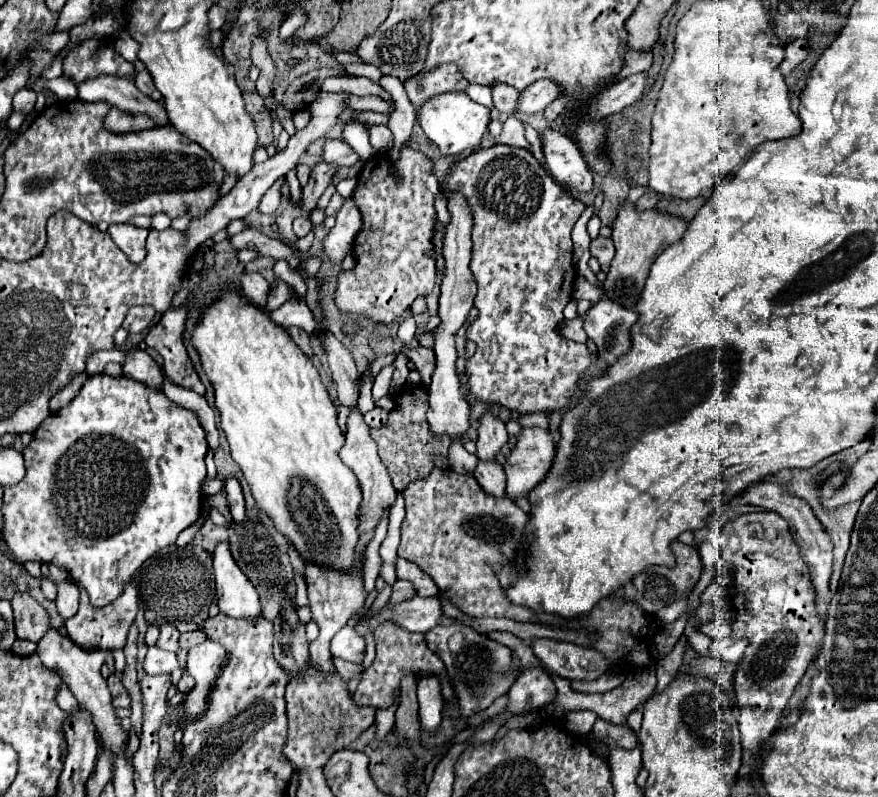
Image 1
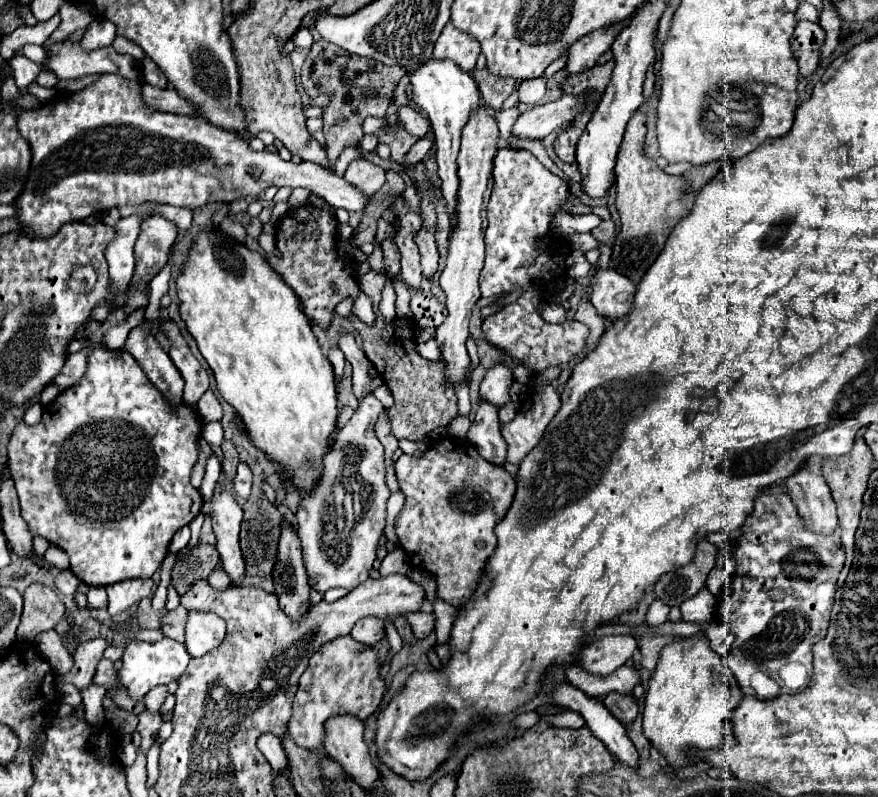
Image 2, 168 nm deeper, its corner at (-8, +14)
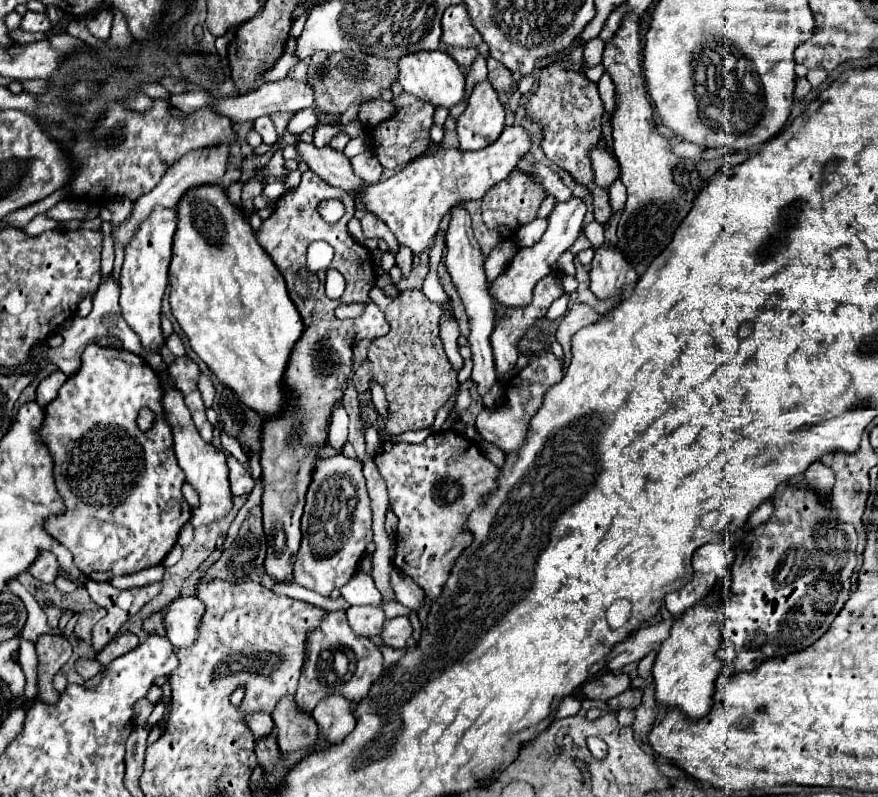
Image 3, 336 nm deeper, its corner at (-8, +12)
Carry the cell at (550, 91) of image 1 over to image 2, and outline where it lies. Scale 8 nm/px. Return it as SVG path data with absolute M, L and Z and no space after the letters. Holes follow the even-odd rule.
M625 22L599 30L599 32L593 32L591 36L585 36L579 42L575 42L567 50L567 64L565 64L563 72L567 76L573 76L573 72L583 72L583 70L593 68L597 58L611 48L615 36L621 32L623 26L625 26Z

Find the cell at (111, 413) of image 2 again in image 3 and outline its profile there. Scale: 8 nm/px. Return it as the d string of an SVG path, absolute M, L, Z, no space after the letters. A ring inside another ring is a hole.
M91 344L81 356L77 374L67 378L59 396L45 408L41 436L55 460L57 490L67 504L67 514L51 516L45 528L73 554L75 564L91 580L109 582L113 576L133 574L161 564L175 546L179 530L191 518L191 508L181 494L185 474L175 458L173 434L171 426L167 426L167 418L163 418L161 400L161 378L141 356ZM143 406L155 412L155 424L145 434L137 428L137 414Z

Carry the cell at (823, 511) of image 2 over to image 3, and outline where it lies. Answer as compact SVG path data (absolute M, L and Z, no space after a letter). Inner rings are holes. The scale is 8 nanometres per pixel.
M813 462L813 464L805 470L805 480L807 480L809 484L813 484L815 488L819 488L819 490L817 490L819 496L829 496L829 490L831 490L831 486L833 486L833 482L835 482L835 474L833 474L833 470L831 470L829 466L825 466L825 464L821 464L821 462Z

